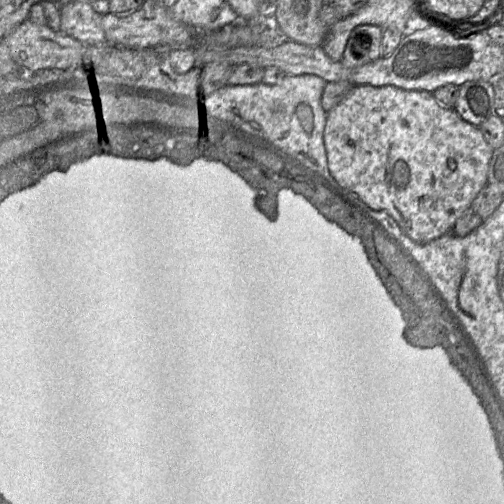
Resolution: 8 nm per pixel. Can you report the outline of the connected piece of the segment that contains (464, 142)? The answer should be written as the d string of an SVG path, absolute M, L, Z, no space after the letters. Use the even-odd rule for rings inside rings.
M354 85L346 96L327 112L324 128L324 145L330 174L343 187L351 189L372 209L385 211L391 215L403 232L418 243L426 243L450 232L456 220L467 210L483 187L488 184L489 162L494 148L486 141L478 126L460 117L454 108L441 105L433 92L425 90L405 90L393 85Z

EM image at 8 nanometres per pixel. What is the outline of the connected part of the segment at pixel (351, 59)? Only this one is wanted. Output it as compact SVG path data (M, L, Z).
M358 25L350 33L340 62L349 69L379 59L383 29L376 25Z

